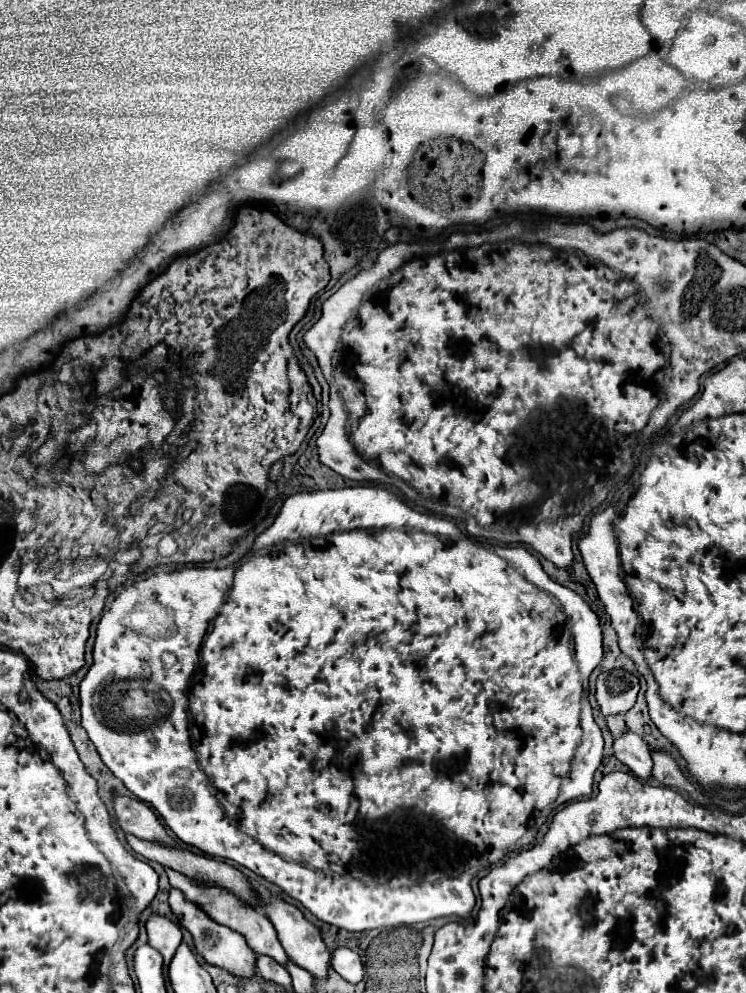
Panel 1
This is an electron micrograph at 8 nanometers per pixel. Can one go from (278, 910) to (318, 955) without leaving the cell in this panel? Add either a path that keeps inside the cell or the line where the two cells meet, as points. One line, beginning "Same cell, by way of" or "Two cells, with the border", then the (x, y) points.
Same cell, by way of (296, 937)

